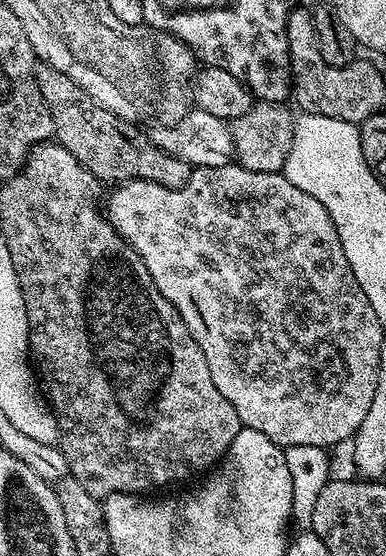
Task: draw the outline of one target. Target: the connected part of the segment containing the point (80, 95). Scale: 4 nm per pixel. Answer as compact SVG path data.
M45 64L35 65L34 75L40 96L44 96L44 104L52 116L54 138L61 146L68 148L68 152L72 152L72 156L88 168L88 172L96 175L99 183L121 184L144 180L169 190L179 190L188 184L191 166L164 152L164 148L155 144L145 129L125 122L120 116L108 112L108 108L96 104L96 100L92 100L92 96L88 96L76 80L68 80L64 72L56 72L56 68Z

